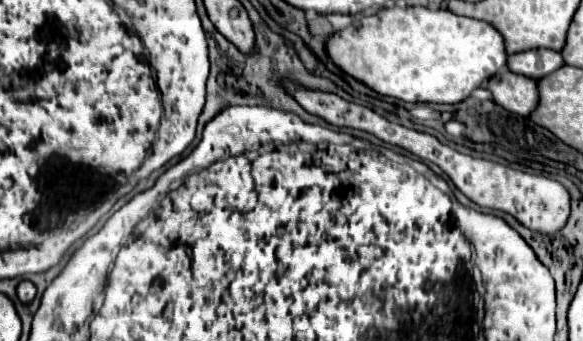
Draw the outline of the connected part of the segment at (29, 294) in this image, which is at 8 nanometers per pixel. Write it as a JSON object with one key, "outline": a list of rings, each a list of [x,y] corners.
{"outline":[[[23,280],[23,282],[17,286],[17,296],[19,296],[21,302],[29,304],[29,302],[35,298],[35,286],[33,286],[33,282]]]}

